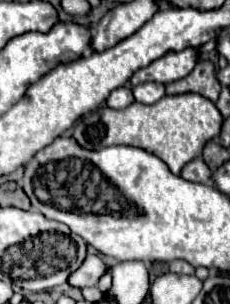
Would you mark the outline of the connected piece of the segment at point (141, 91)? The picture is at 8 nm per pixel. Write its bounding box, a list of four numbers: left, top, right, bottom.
[133,83,165,105]

